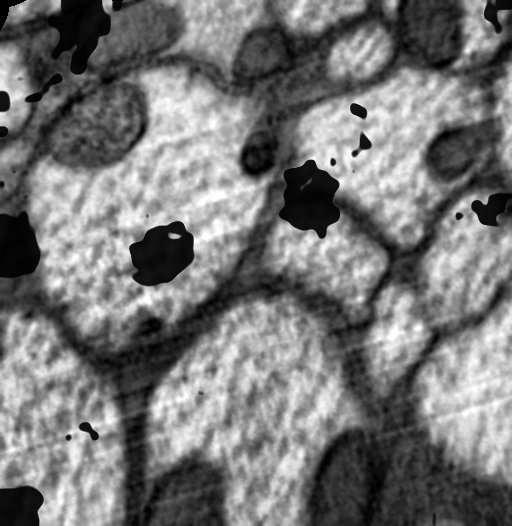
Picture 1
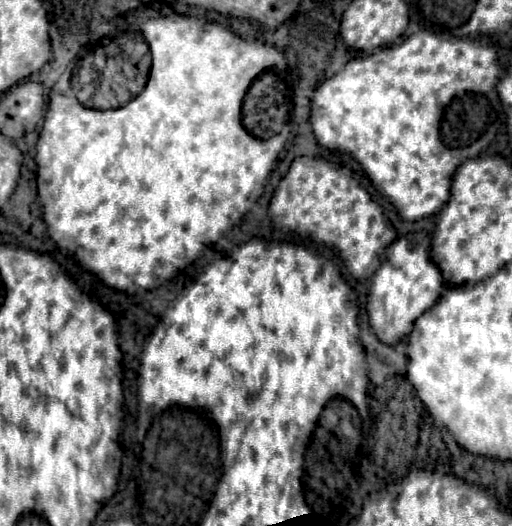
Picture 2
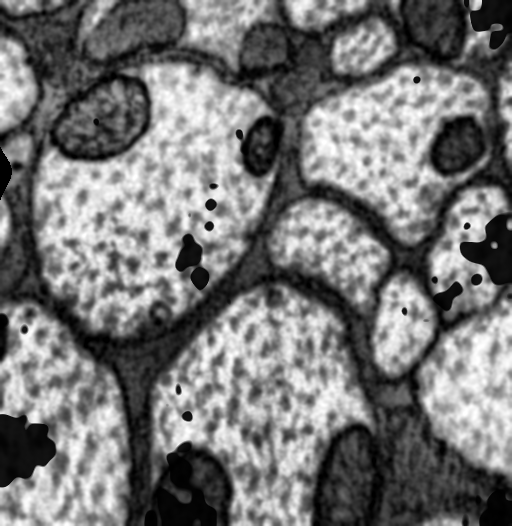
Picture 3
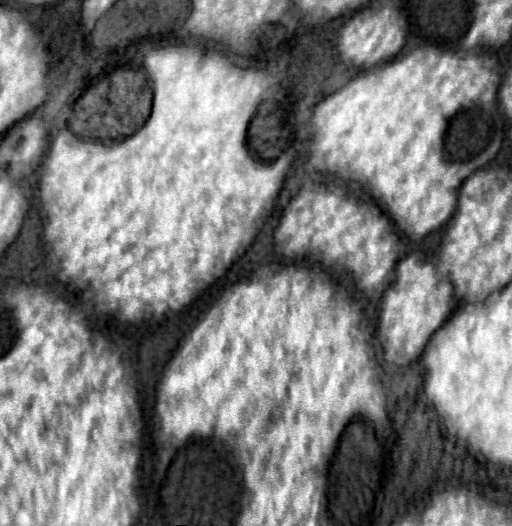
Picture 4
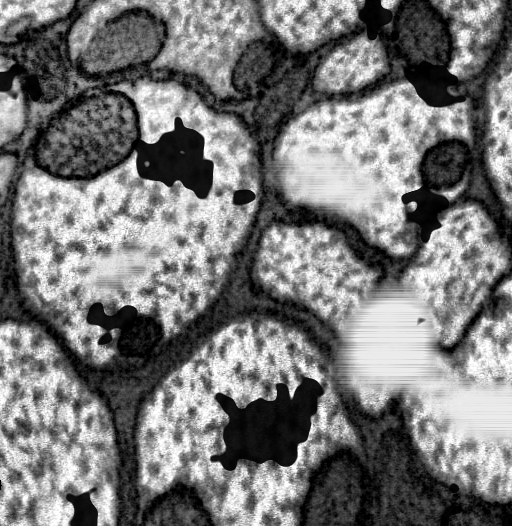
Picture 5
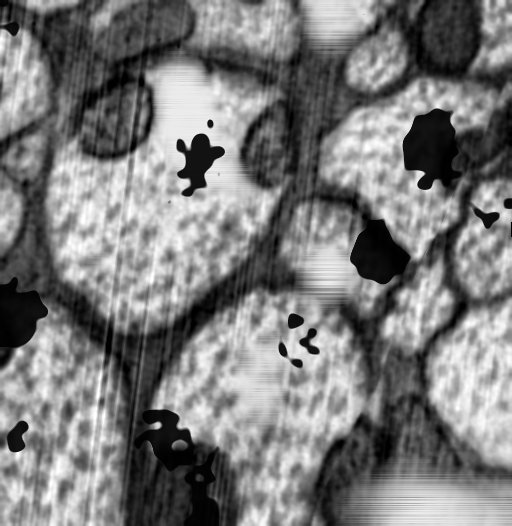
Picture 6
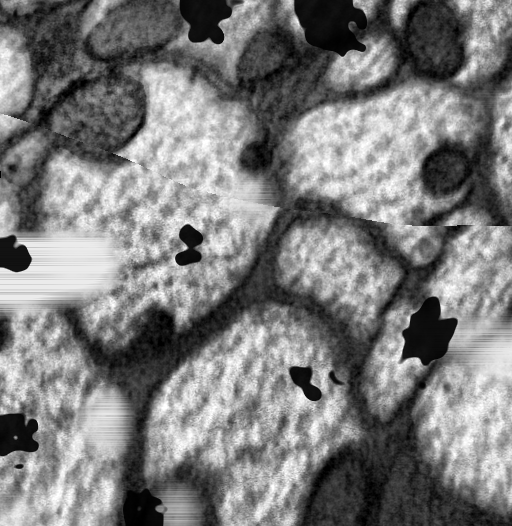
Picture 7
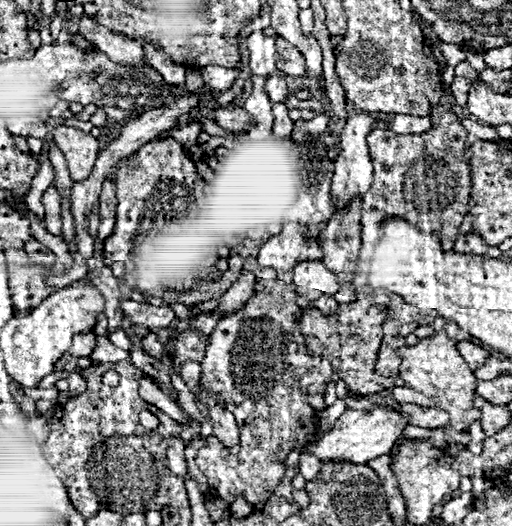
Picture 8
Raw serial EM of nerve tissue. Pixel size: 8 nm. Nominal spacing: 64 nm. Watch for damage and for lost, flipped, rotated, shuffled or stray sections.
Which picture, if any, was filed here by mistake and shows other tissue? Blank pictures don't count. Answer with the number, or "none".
8

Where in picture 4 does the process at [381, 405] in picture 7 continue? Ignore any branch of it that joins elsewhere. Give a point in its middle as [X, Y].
[415, 307]

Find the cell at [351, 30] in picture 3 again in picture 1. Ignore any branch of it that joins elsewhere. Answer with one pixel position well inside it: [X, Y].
[359, 54]

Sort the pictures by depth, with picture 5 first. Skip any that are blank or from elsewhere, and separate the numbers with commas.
5, 7, 1, 3, 4, 2, 6

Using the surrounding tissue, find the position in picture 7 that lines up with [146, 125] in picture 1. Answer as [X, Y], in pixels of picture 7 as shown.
[148, 114]

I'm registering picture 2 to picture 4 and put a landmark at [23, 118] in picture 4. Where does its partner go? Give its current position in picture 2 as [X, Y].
[18, 85]

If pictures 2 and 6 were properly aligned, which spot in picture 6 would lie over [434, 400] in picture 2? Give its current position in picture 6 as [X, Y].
[448, 423]

